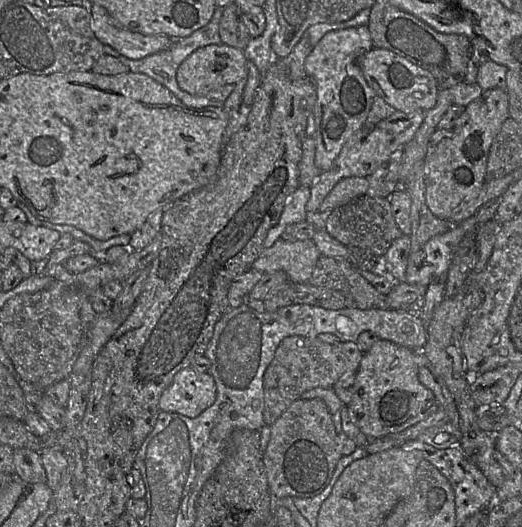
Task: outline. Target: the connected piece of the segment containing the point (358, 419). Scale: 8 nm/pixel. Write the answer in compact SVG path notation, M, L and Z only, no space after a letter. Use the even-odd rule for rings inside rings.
M379 339L363 354L356 372L353 396L347 404L350 420L369 439L399 433L439 409L431 390L418 379L416 351Z

